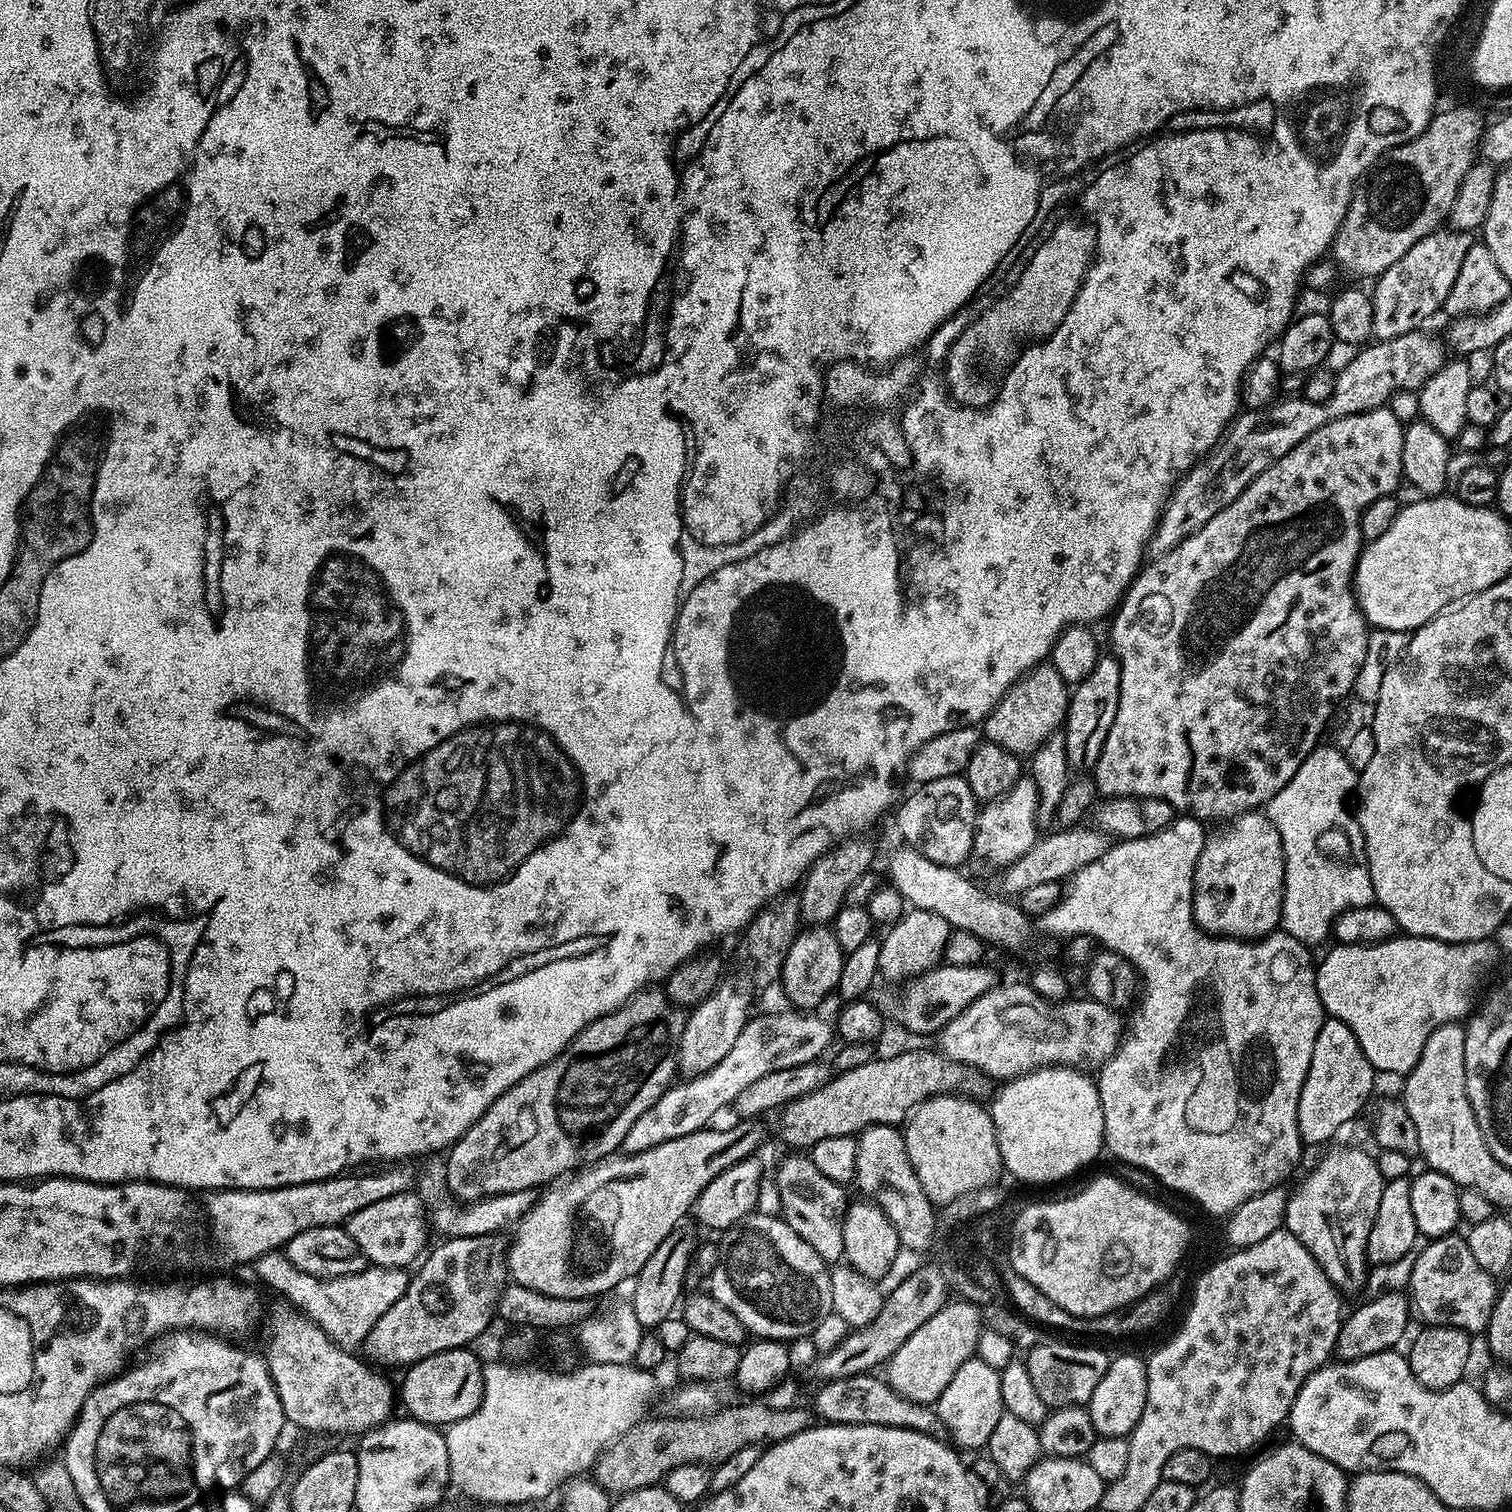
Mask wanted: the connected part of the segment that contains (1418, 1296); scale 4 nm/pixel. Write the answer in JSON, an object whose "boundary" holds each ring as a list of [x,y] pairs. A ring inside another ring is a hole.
{"boundary":[[[1459,1235],[1438,1236],[1427,1241],[1424,1249],[1416,1252],[1414,1270],[1406,1295],[1411,1311],[1428,1326],[1460,1328],[1469,1334],[1487,1333],[1490,1314],[1496,1305],[1497,1281],[1470,1254],[1467,1239]]]}

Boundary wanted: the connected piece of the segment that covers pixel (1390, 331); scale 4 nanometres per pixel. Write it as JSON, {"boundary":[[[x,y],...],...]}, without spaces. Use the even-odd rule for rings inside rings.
{"boundary":[[[1441,226],[1426,234],[1394,266],[1390,266],[1375,281],[1376,289],[1370,295],[1374,306],[1374,326],[1372,334],[1376,340],[1393,340],[1402,334],[1417,331],[1432,315],[1443,309],[1446,294],[1458,278],[1458,269],[1466,259],[1466,250],[1474,243],[1471,232],[1462,232],[1451,226]]]}

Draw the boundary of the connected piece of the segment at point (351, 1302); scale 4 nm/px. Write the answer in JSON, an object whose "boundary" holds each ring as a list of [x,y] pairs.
{"boundary":[[[280,1250],[262,1254],[254,1262],[255,1268],[258,1279],[265,1280],[270,1287],[281,1292],[285,1301],[298,1306],[335,1344],[349,1350],[359,1349],[363,1345],[374,1322],[378,1322],[378,1318],[382,1318],[382,1314],[386,1314],[386,1310],[398,1302],[402,1291],[402,1272],[398,1268],[369,1266],[358,1274],[320,1280],[317,1276],[298,1270],[298,1266],[294,1266],[288,1255]]]}

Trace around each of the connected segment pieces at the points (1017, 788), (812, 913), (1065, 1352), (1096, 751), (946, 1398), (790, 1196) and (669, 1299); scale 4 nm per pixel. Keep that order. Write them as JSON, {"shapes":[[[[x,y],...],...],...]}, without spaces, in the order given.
{"shapes":[[[[1021,775],[1020,780],[1010,786],[1010,790],[1006,790],[1006,794],[1002,794],[997,800],[987,801],[977,811],[972,856],[999,870],[1018,862],[1037,842],[1036,820],[1038,821],[1039,810],[1040,788],[1031,775]]],[[[857,834],[833,844],[832,849],[822,854],[808,869],[798,888],[800,918],[805,925],[824,926],[835,920],[840,909],[845,907],[850,886],[873,867],[872,859],[876,856],[876,848],[870,841],[863,840],[864,838]]],[[[1038,1342],[1026,1352],[1030,1378],[1033,1379],[1042,1402],[1046,1402],[1049,1409],[1088,1405],[1098,1382],[1102,1382],[1108,1373],[1109,1359],[1109,1353],[1104,1353],[1100,1348],[1079,1348],[1076,1344]]],[[[1112,654],[1101,655],[1094,670],[1090,670],[1090,674],[1086,674],[1086,678],[1071,689],[1068,716],[1062,725],[1069,769],[1095,769],[1106,742],[1106,734],[1110,734],[1110,726],[1114,726],[1114,714],[1118,714],[1118,694],[1121,690],[1122,670],[1119,660]]],[[[978,1358],[962,1362],[962,1366],[958,1366],[958,1374],[950,1378],[949,1385],[946,1386],[946,1390],[942,1390],[934,1407],[942,1418],[945,1433],[949,1437],[952,1435],[951,1443],[957,1449],[987,1449],[990,1434],[994,1434],[994,1426],[998,1426],[998,1418],[1005,1414],[999,1371],[994,1366],[986,1366],[986,1362]]],[[[788,1154],[784,1161],[780,1164],[780,1169],[774,1173],[774,1179],[778,1186],[778,1192],[782,1194],[782,1218],[790,1226],[790,1230],[794,1230],[794,1234],[798,1234],[798,1238],[802,1238],[810,1246],[814,1246],[814,1250],[820,1257],[829,1262],[836,1262],[844,1256],[844,1216],[848,1213],[850,1197],[847,1196],[845,1185],[834,1182],[830,1178],[826,1178],[826,1174],[822,1174],[822,1170],[818,1170],[818,1166],[814,1166],[811,1155],[808,1154]]],[[[681,1226],[668,1235],[666,1242],[662,1242],[662,1246],[658,1246],[658,1250],[650,1254],[650,1258],[646,1258],[646,1266],[642,1266],[642,1270],[634,1277],[630,1297],[634,1315],[644,1330],[655,1330],[667,1316],[677,1311],[685,1291],[684,1279],[697,1247],[698,1240],[692,1237],[691,1230],[687,1226]]]]}

